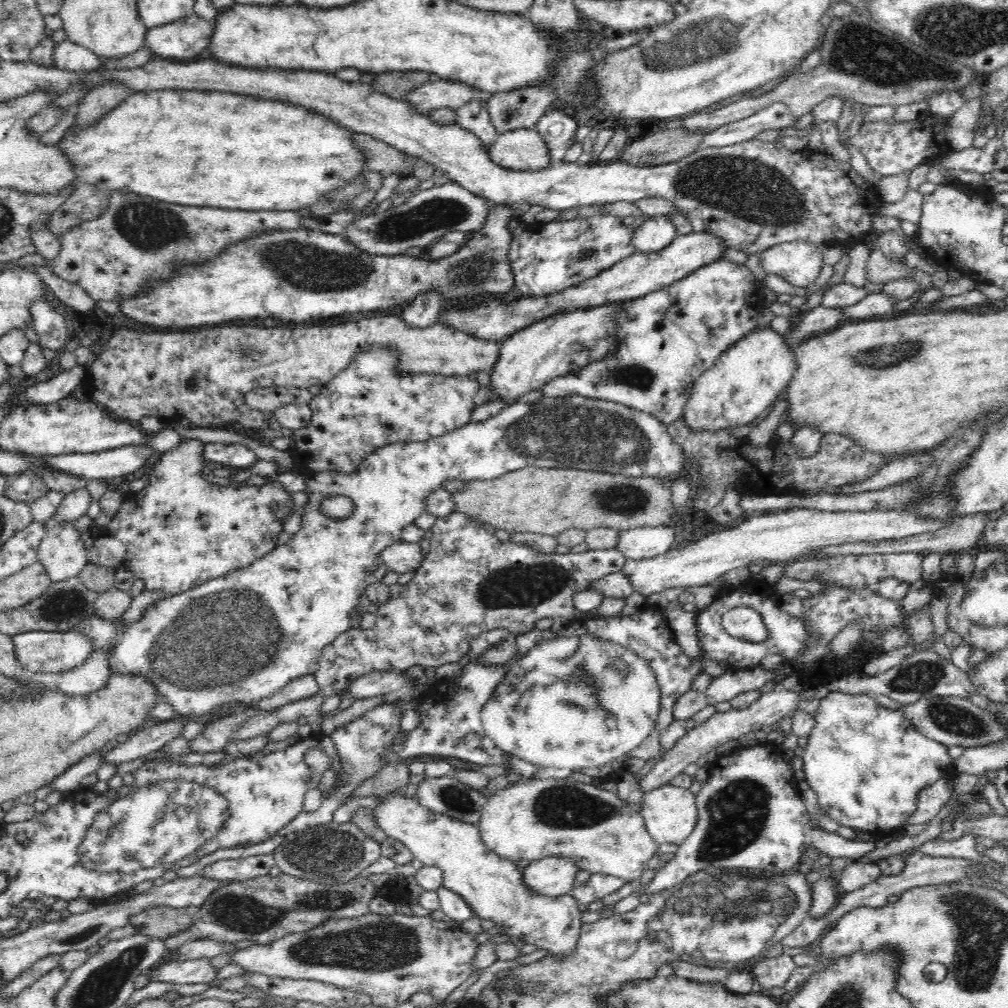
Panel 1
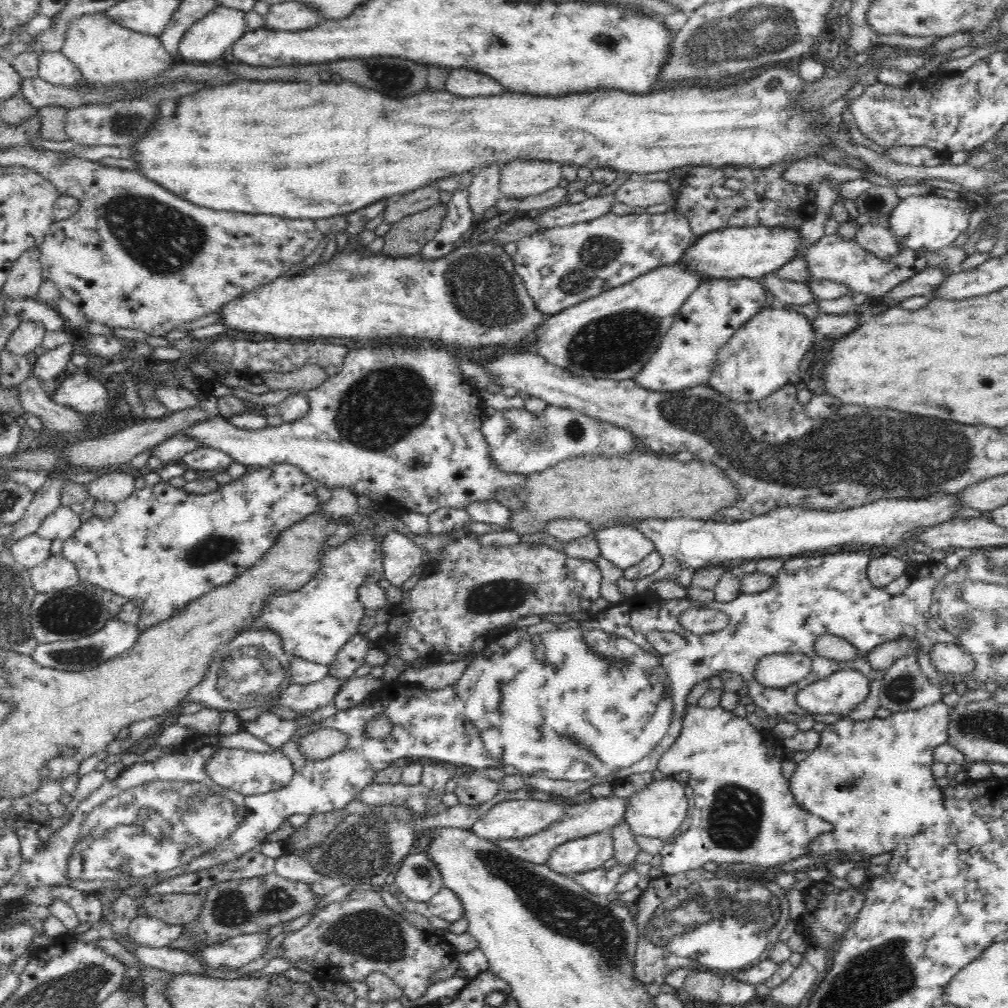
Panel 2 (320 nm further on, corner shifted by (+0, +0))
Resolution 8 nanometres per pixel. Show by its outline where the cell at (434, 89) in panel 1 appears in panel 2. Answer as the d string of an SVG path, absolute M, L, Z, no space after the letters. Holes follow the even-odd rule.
M468 68L450 70L446 90L458 96L494 96L505 91L490 76Z

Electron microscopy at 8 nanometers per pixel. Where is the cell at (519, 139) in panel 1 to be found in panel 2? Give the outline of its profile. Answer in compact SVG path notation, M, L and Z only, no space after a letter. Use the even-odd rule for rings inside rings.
M514 160L501 167L499 189L506 198L528 198L544 194L556 188L562 180L562 165L557 162L542 162L541 160Z

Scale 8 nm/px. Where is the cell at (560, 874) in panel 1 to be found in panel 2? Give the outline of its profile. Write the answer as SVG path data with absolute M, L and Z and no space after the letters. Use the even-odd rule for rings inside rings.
M599 832L570 840L553 849L548 865L554 872L570 877L600 867L614 856L614 840L610 832Z

